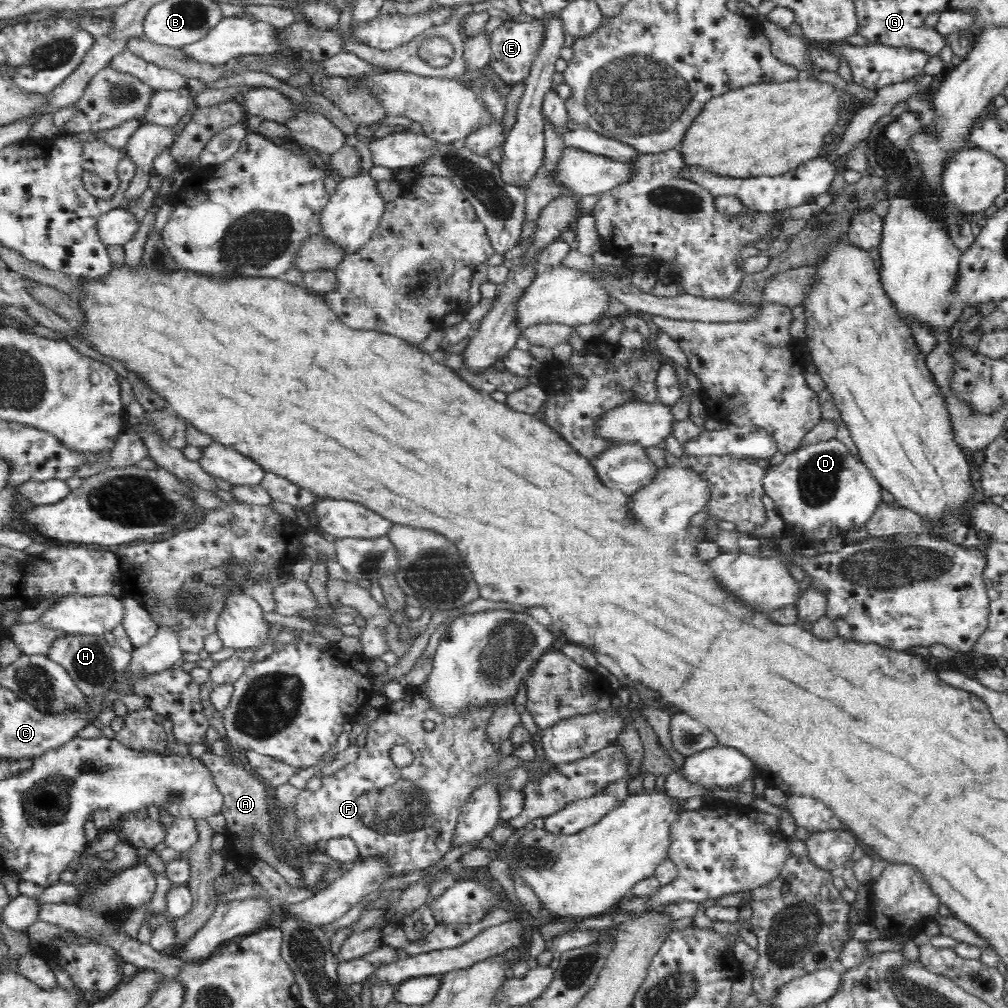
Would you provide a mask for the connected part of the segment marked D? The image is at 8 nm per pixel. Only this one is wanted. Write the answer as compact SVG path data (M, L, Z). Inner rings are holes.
M838 438L803 443L796 450L787 452L780 464L767 468L764 481L765 494L773 500L775 509L785 522L784 534L799 544L807 544L815 538L826 540L836 536L848 540L862 534L866 522L876 514L878 506L882 505L882 489L872 471Z

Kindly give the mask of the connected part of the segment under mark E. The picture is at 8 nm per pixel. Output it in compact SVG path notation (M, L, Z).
M546 18L535 19L534 22L504 21L504 24L491 34L491 55L488 59L491 70L509 86L513 86L516 79L524 80L542 48L545 32Z

